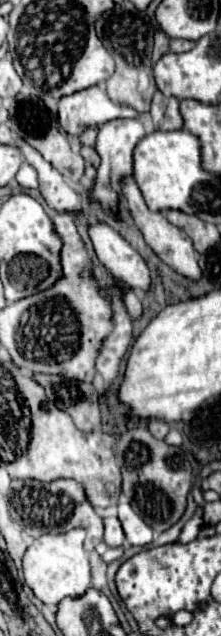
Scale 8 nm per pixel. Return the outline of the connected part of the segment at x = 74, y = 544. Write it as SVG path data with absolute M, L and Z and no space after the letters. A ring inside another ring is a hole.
M75 528L65 534L39 536L23 556L23 574L33 594L47 606L57 606L65 596L81 596L91 588L89 554L83 550L85 530Z

